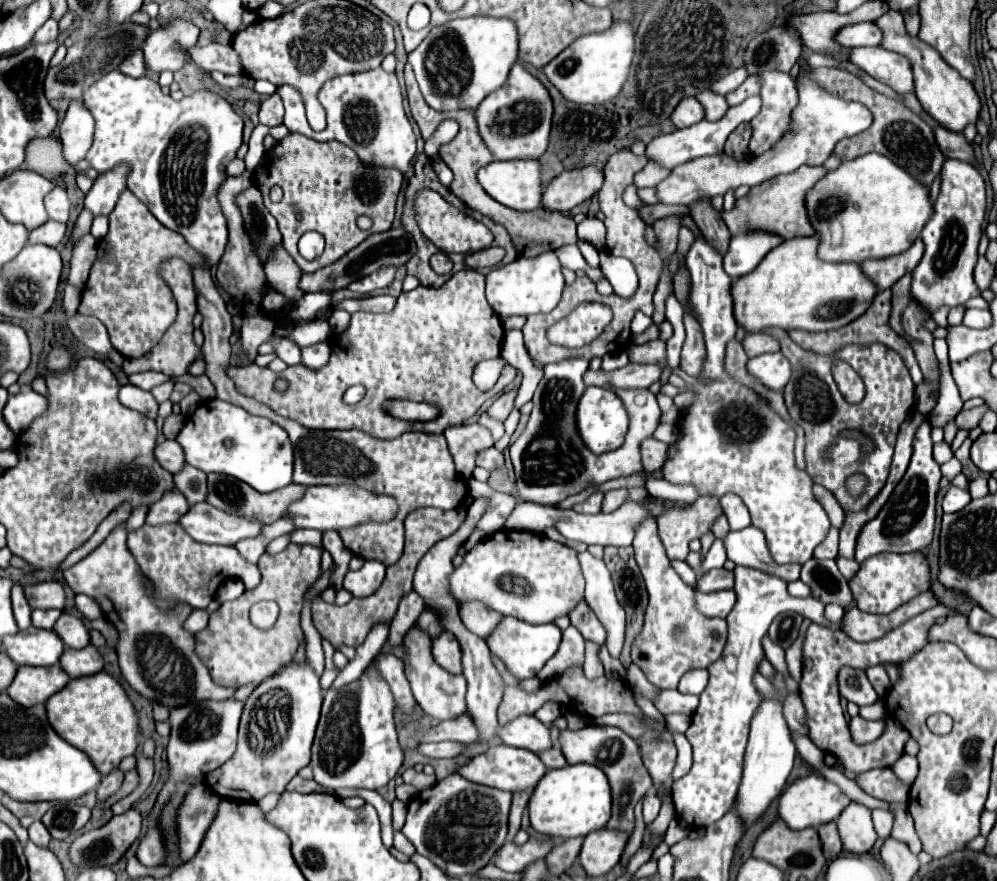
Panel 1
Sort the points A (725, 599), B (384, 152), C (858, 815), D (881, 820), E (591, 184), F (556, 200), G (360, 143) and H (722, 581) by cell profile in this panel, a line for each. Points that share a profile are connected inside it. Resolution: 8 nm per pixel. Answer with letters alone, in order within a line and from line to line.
A
B G
C
D
E F
H

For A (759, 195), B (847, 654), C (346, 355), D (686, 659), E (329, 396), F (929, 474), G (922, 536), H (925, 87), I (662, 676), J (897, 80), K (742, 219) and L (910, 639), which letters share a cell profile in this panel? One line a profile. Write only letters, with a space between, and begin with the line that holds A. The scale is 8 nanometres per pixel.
A K
B L
C E
D I
F G
H
J

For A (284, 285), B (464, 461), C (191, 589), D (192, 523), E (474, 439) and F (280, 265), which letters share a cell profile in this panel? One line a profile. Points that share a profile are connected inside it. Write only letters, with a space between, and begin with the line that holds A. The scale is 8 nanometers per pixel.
A F
B E
C
D

